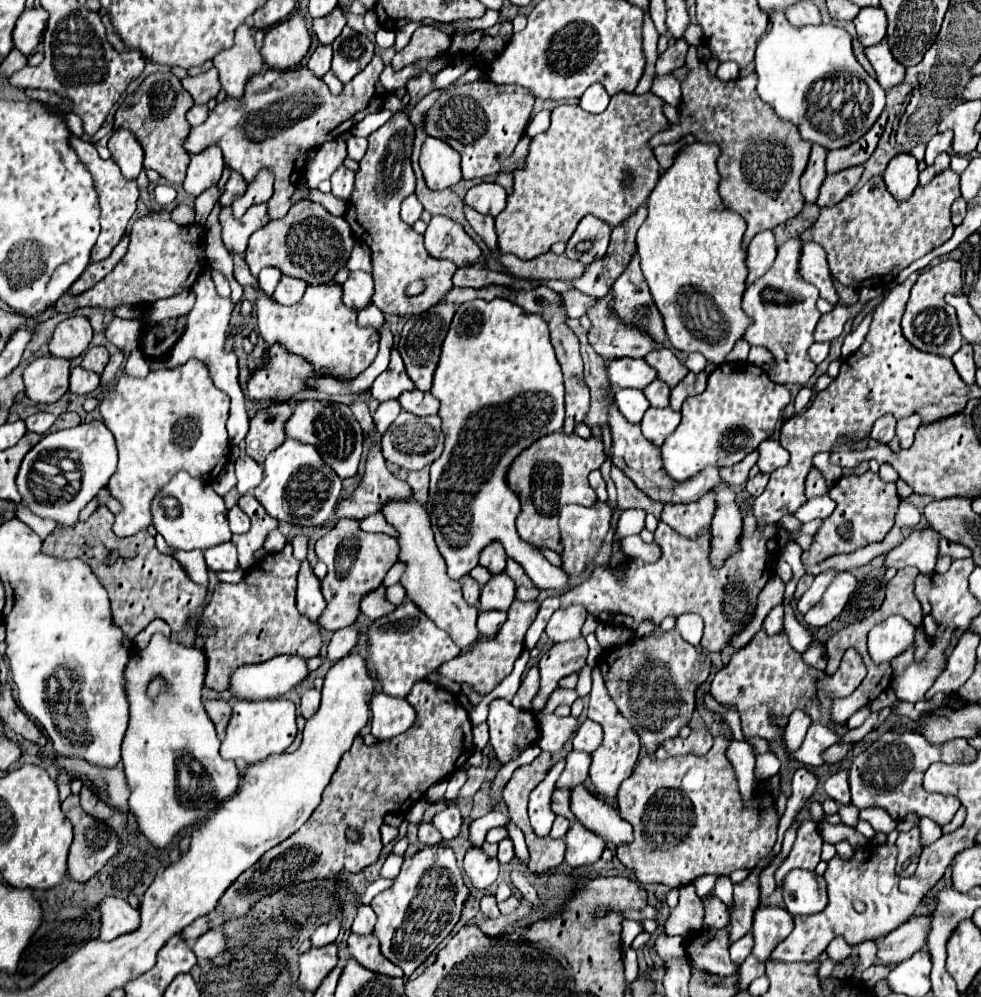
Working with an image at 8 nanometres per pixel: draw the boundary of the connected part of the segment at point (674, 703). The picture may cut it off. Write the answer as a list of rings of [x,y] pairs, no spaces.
[[[670,630],[656,632],[648,640],[630,640],[622,648],[606,652],[600,668],[618,710],[630,720],[646,754],[654,754],[658,746],[676,738],[680,728],[690,722],[696,706],[696,688],[708,678],[710,658],[688,644],[676,630]]]

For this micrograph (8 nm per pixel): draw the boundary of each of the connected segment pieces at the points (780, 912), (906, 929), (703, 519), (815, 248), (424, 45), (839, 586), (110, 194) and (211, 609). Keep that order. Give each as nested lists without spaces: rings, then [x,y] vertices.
[[[760,906],[754,912],[752,956],[756,956],[760,962],[766,962],[776,944],[792,932],[792,926],[794,920],[788,910],[776,906]]]
[[[932,914],[912,916],[900,928],[892,930],[878,942],[878,964],[902,962],[928,942]]]
[[[708,492],[690,504],[666,504],[662,510],[662,522],[666,522],[678,534],[696,540],[704,530],[712,528],[716,508],[716,494]]]
[[[812,242],[802,244],[802,256],[800,256],[800,264],[798,264],[798,274],[806,282],[814,284],[820,290],[820,296],[824,300],[828,300],[830,304],[838,304],[838,294],[836,294],[832,278],[830,278],[824,248],[820,244],[812,244]]]
[[[420,26],[408,46],[404,46],[400,52],[396,52],[396,56],[392,58],[392,68],[394,70],[402,70],[404,66],[410,66],[416,58],[432,58],[440,52],[444,52],[448,48],[448,34],[444,34],[442,30],[436,30],[432,26]]]
[[[842,572],[838,574],[832,584],[828,586],[828,590],[824,592],[824,598],[804,614],[804,620],[808,626],[826,626],[830,620],[834,620],[846,606],[850,594],[856,588],[856,578],[850,572]]]
[[[74,134],[70,136],[70,148],[78,154],[78,158],[84,162],[84,166],[88,168],[88,172],[92,174],[94,178],[94,188],[98,192],[98,198],[100,198],[100,208],[102,208],[102,214],[100,214],[100,224],[102,224],[102,230],[100,230],[100,236],[98,236],[98,242],[94,244],[92,248],[92,260],[104,260],[112,254],[112,250],[116,248],[116,244],[120,242],[122,234],[126,232],[126,226],[128,226],[128,220],[132,218],[134,210],[136,210],[136,202],[138,202],[138,186],[136,186],[136,180],[126,180],[122,174],[120,174],[120,168],[112,162],[112,160],[102,160],[94,148],[94,144],[90,142],[84,142],[80,138],[76,138]]]
[[[288,544],[278,554],[268,554],[264,560],[256,562],[242,584],[218,584],[210,602],[206,604],[202,618],[200,618],[200,634],[208,636],[204,644],[204,652],[208,658],[208,670],[206,670],[206,686],[214,690],[226,690],[228,678],[240,664],[252,664],[252,662],[264,662],[268,658],[280,656],[280,654],[296,654],[300,658],[312,658],[320,652],[320,628],[312,622],[308,622],[298,610],[296,610],[296,576],[298,576],[300,562],[292,556],[292,546]]]

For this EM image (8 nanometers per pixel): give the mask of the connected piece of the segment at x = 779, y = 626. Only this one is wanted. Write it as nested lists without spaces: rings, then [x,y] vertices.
[[[776,606],[772,608],[772,612],[766,616],[764,620],[764,630],[774,636],[774,634],[780,634],[784,630],[784,610],[782,606]]]

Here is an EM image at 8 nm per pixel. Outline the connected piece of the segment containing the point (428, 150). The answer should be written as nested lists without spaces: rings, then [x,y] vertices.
[[[428,136],[420,154],[420,168],[426,184],[432,190],[444,190],[462,180],[460,154],[456,154],[446,142]]]

